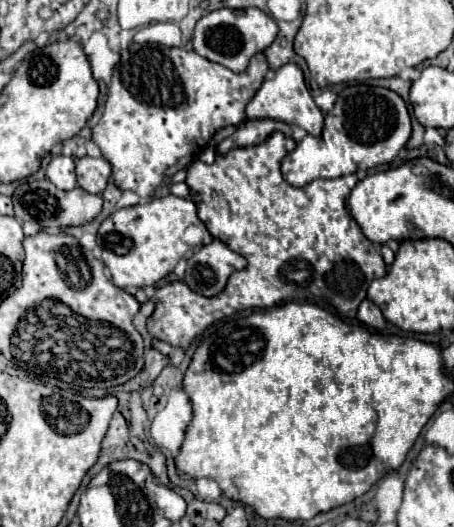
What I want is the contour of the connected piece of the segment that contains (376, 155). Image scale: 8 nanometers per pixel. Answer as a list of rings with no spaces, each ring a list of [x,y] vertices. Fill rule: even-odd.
[[[365,83],[345,87],[331,111],[325,113],[325,127],[319,137],[305,135],[281,161],[281,173],[287,183],[303,187],[313,179],[341,177],[357,169],[371,169],[389,163],[405,147],[411,135],[411,117],[405,101],[391,89]]]

